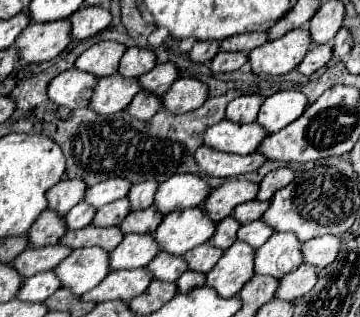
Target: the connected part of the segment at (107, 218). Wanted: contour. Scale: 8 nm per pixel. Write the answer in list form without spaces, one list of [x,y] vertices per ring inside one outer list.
[[[117,199],[117,201],[105,205],[101,211],[97,211],[97,215],[93,219],[93,225],[97,225],[97,227],[115,227],[127,217],[129,211],[131,211],[129,201]]]

